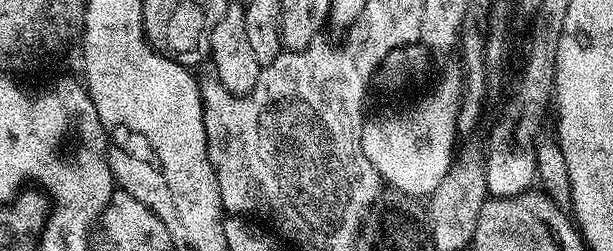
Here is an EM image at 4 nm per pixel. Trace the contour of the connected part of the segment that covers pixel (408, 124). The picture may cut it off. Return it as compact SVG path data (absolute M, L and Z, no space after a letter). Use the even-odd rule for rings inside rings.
M448 76L436 92L417 102L405 112L393 116L380 116L377 120L365 119L362 126L362 150L370 158L370 166L389 189L404 192L408 196L427 198L446 178L457 149L458 110L461 94L461 77Z

